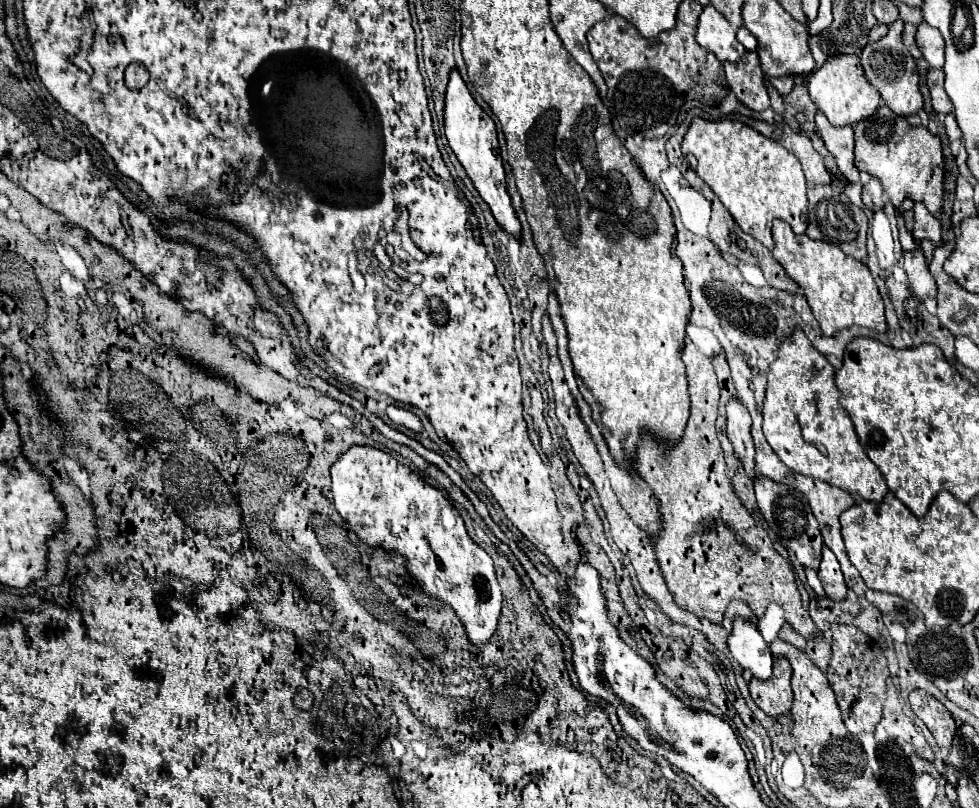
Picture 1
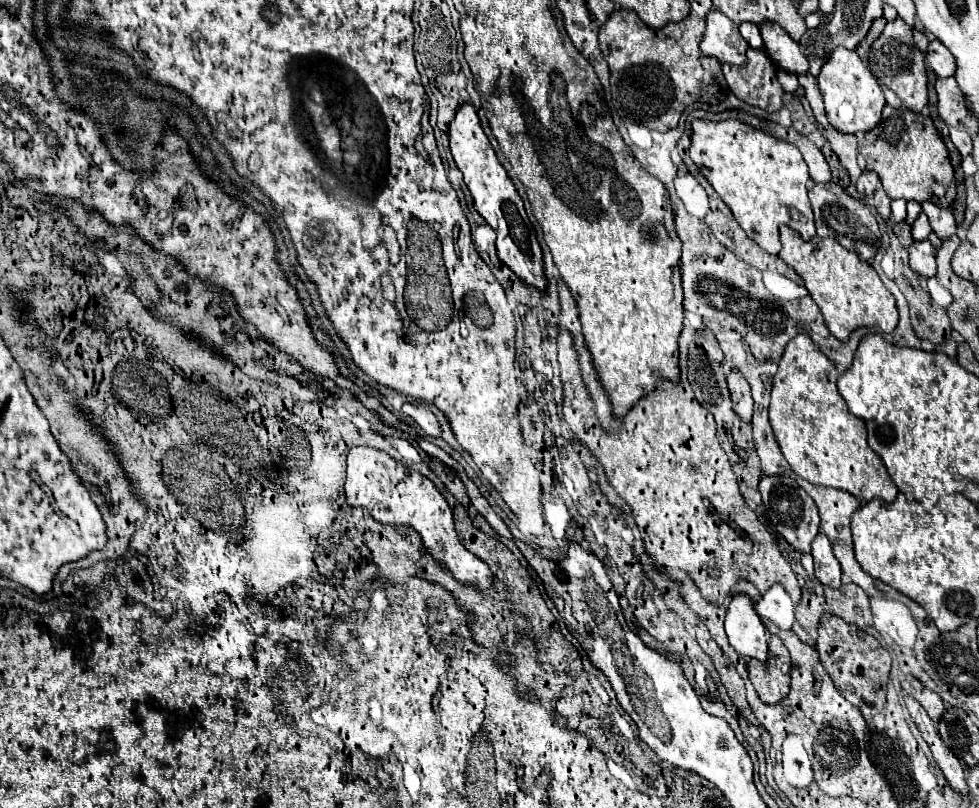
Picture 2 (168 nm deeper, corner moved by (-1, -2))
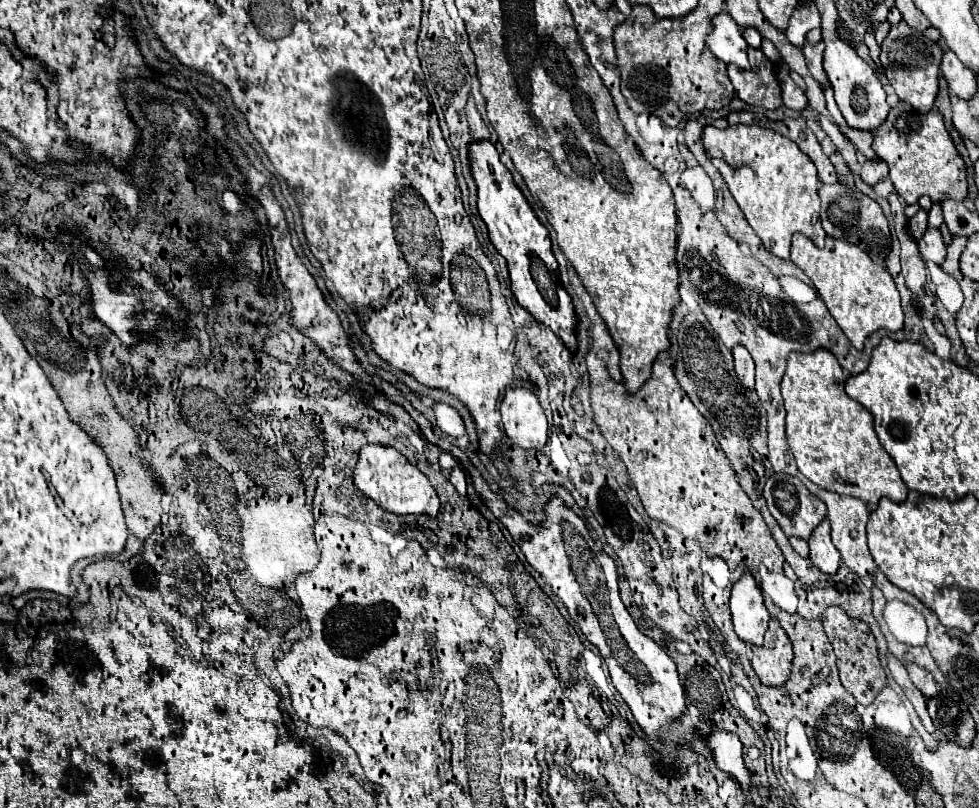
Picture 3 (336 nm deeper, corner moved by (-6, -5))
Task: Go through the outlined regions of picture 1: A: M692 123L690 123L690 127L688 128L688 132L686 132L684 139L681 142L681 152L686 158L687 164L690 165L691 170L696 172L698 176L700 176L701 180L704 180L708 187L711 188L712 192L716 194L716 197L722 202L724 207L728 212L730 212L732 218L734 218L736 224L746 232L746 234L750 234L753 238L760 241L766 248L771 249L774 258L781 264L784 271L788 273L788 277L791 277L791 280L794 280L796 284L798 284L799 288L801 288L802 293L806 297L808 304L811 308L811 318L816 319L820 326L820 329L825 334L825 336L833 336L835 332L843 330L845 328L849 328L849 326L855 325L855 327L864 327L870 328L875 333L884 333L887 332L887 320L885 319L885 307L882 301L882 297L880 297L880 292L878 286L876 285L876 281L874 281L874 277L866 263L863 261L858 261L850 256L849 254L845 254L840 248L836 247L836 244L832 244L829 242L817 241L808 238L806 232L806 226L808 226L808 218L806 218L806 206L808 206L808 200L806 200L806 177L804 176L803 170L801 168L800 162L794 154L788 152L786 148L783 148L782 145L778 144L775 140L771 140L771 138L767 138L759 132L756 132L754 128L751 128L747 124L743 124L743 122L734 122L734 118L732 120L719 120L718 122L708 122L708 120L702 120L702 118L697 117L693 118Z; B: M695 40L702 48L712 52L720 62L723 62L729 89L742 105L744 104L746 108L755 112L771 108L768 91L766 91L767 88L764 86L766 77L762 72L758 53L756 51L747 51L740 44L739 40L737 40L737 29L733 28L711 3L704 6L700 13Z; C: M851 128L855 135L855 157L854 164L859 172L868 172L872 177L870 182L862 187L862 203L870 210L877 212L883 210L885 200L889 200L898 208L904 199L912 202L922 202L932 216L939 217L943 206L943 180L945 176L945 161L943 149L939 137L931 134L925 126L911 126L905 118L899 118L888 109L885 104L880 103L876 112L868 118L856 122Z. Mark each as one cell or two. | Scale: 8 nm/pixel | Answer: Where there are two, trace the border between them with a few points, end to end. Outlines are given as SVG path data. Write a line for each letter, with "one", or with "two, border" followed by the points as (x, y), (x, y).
A: two, border (805, 233), (797, 234), (782, 219), (776, 218), (770, 227), (772, 236), (771, 248)
B: two, border (747, 51), (736, 61), (723, 62)
C: two, border (872, 177), (874, 176), (881, 183), (883, 196), (886, 199)

